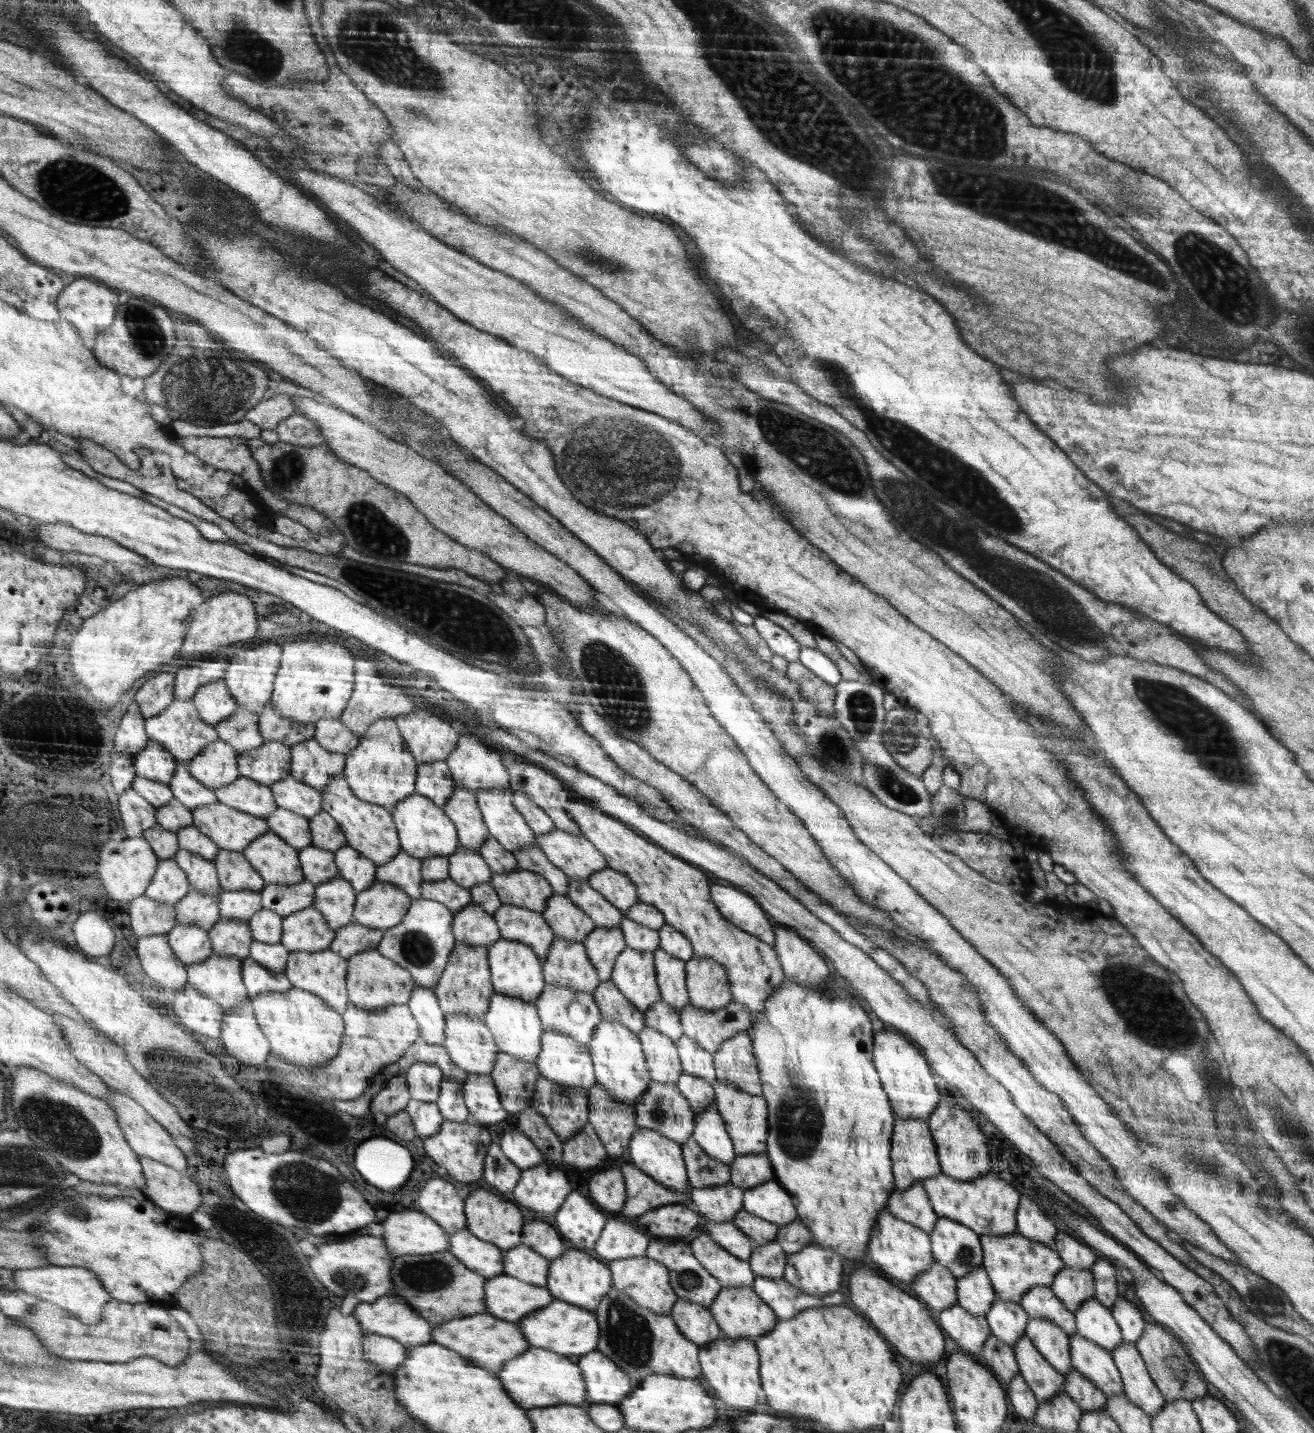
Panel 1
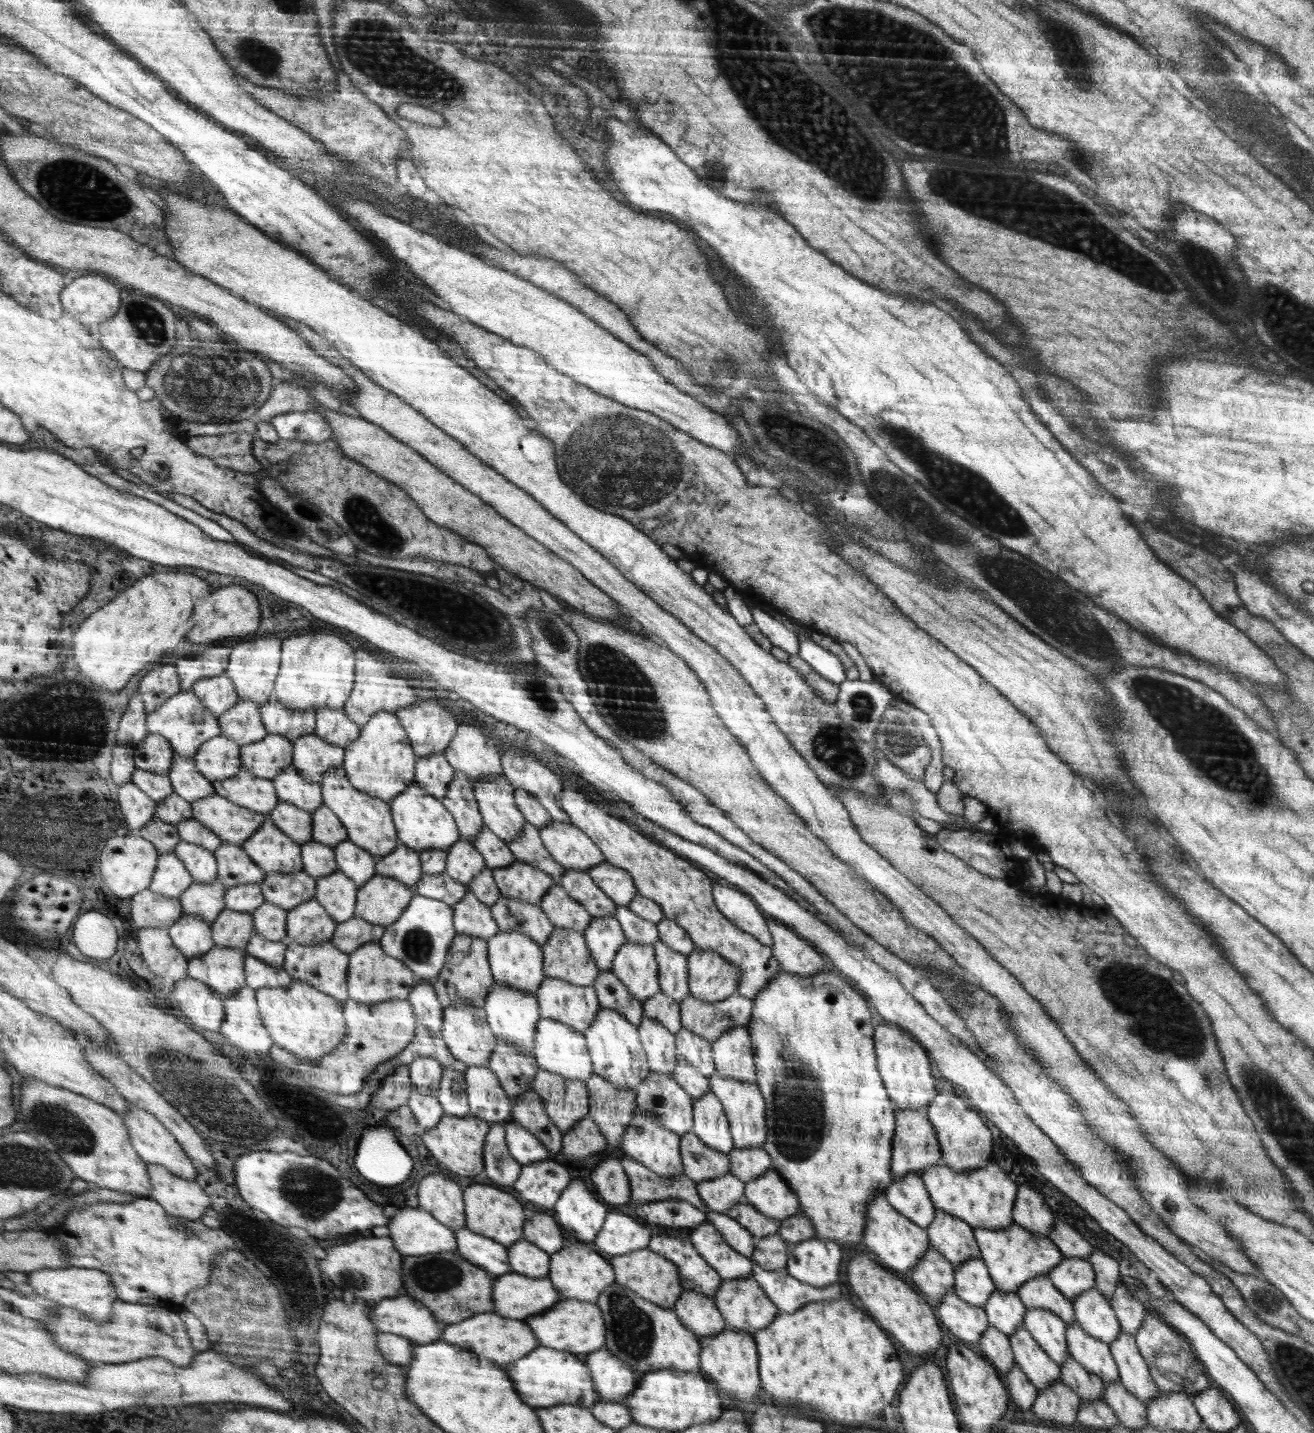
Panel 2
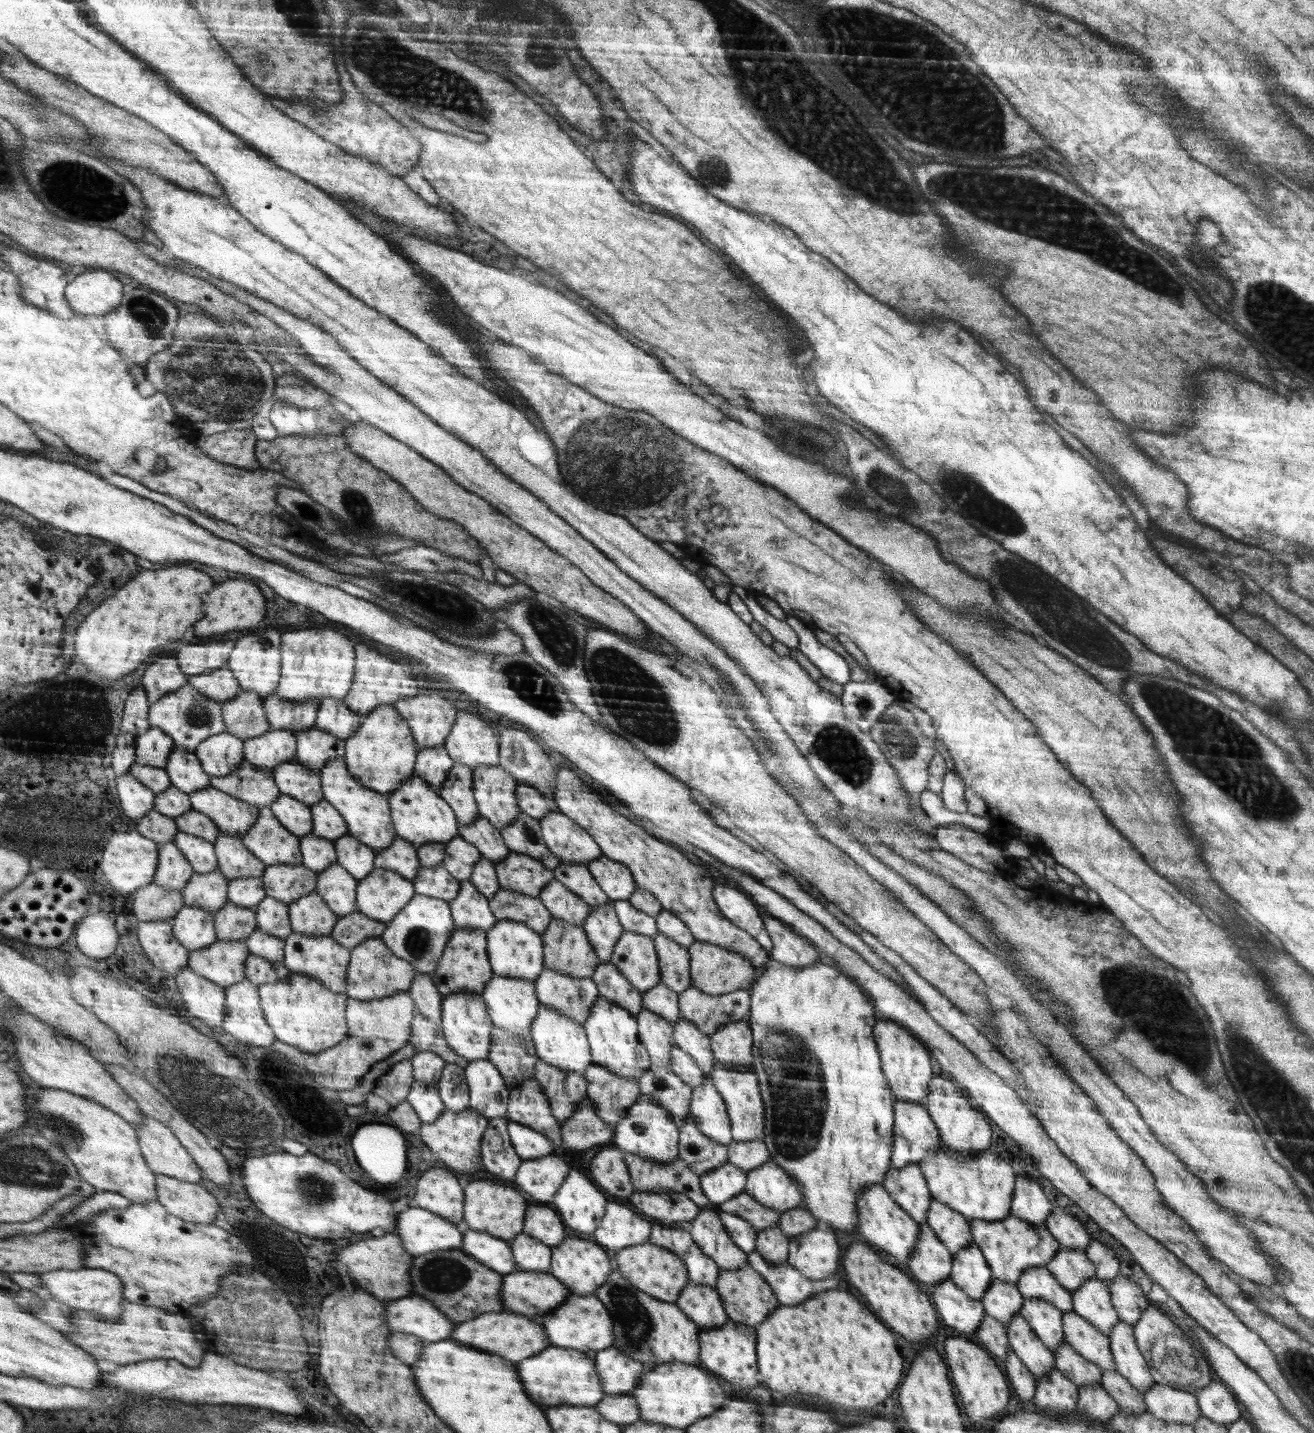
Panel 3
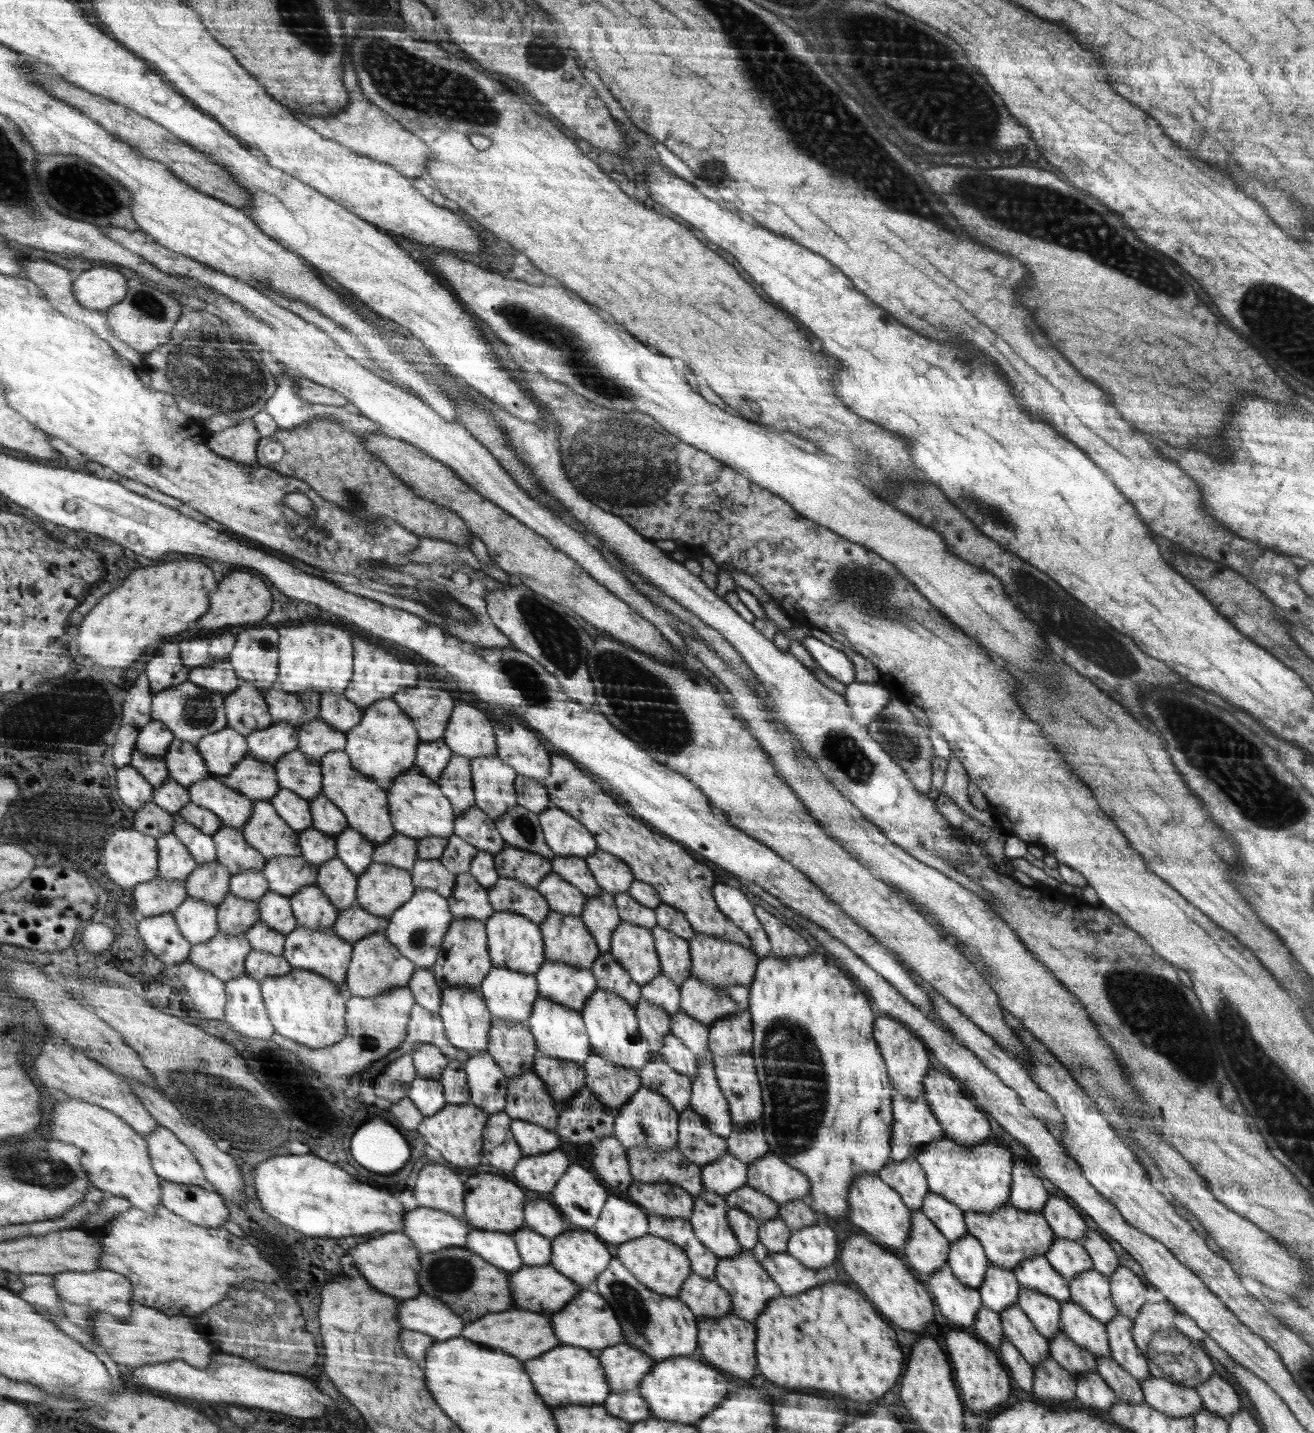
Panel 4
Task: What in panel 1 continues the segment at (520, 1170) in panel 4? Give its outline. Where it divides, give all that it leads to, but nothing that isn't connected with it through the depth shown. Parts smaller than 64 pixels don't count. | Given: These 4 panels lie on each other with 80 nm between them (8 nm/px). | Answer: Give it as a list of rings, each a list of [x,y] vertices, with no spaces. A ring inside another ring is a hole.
[[[543,1164],[521,1171],[512,1196],[530,1210],[532,1218],[552,1220],[570,1193],[566,1174],[550,1164]]]

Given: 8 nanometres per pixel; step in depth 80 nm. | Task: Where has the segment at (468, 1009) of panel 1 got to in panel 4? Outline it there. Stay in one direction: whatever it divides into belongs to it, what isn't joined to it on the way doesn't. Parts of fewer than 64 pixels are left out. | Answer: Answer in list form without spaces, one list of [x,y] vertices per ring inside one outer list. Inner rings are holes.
[[[454,918],[442,939],[441,950],[436,964],[430,970],[442,991],[456,985],[479,987],[494,968],[490,948],[487,946],[486,924],[482,921]]]

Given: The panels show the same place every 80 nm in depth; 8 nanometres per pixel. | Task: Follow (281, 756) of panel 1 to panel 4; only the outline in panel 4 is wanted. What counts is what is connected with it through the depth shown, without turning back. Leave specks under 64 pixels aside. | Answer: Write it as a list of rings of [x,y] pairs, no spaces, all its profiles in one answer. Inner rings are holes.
[[[284,721],[271,723],[268,728],[254,731],[247,738],[248,755],[274,765],[288,751],[299,746],[299,731],[292,724]]]

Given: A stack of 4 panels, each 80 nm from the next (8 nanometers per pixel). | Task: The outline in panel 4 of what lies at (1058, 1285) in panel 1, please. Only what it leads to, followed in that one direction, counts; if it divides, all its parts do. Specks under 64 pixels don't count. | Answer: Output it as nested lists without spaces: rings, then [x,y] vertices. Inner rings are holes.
[[[1055,1237],[1050,1252],[1044,1256],[1060,1274],[1063,1274],[1068,1283],[1072,1282],[1080,1273],[1094,1268],[1087,1249],[1078,1241]]]

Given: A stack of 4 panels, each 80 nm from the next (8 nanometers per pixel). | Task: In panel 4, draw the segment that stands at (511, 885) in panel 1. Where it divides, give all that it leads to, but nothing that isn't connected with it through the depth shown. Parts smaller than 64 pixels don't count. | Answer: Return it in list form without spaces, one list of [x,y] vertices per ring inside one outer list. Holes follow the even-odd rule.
[[[510,844],[493,856],[493,862],[500,877],[522,882],[532,890],[536,890],[554,872],[551,860]]]

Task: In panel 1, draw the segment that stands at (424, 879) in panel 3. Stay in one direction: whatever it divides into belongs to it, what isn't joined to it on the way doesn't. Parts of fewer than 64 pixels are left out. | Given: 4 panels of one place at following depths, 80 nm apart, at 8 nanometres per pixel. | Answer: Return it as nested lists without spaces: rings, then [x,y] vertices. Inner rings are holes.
[[[450,877],[438,882],[423,882],[423,898],[444,903],[453,912],[472,902],[469,890],[456,885]]]

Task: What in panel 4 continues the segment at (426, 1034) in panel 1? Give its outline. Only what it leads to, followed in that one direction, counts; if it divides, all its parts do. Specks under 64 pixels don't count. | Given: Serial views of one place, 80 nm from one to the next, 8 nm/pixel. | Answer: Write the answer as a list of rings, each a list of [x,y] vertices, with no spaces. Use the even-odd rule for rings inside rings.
[[[417,968],[407,986],[412,991],[416,1003],[429,1013],[437,1014],[442,1002],[442,990],[430,969]]]

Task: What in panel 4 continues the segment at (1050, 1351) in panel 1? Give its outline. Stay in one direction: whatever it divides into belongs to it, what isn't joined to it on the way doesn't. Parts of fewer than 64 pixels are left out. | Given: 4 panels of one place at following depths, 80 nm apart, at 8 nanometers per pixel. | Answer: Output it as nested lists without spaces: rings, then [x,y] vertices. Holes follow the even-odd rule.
[[[1020,1287],[1019,1292],[1020,1310],[1030,1318],[1034,1328],[1051,1342],[1058,1332],[1062,1332],[1061,1327],[1061,1304],[1058,1300],[1050,1298],[1047,1294]]]

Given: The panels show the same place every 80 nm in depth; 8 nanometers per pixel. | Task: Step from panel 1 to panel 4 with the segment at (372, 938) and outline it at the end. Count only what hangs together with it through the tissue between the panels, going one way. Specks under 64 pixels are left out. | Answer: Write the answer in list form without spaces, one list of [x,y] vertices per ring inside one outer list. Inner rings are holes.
[[[358,906],[339,911],[339,918],[334,924],[334,929],[340,938],[353,945],[373,932],[384,930],[388,923],[388,918],[370,914]]]

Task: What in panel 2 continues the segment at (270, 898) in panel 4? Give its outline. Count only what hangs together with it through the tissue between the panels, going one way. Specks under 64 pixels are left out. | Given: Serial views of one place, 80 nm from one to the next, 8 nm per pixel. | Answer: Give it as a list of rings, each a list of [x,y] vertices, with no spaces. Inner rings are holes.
[[[264,901],[251,915],[254,919],[254,933],[273,941],[284,941],[287,935],[287,910],[276,903]]]

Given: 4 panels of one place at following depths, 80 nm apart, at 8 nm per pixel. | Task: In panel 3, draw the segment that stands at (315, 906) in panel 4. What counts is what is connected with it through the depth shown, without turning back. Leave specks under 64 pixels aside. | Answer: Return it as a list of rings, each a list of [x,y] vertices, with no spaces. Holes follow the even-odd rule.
[[[316,891],[288,905],[292,933],[326,936],[334,932],[339,917]]]

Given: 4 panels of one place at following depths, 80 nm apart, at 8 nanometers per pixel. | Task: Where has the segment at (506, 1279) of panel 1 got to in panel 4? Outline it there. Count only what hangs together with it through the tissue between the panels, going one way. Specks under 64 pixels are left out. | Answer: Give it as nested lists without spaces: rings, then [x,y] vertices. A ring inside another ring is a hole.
[[[552,1264],[546,1266],[526,1266],[510,1274],[511,1298],[516,1310],[537,1312],[540,1315],[552,1316],[562,1311],[580,1291],[580,1287],[567,1275],[562,1274]]]

